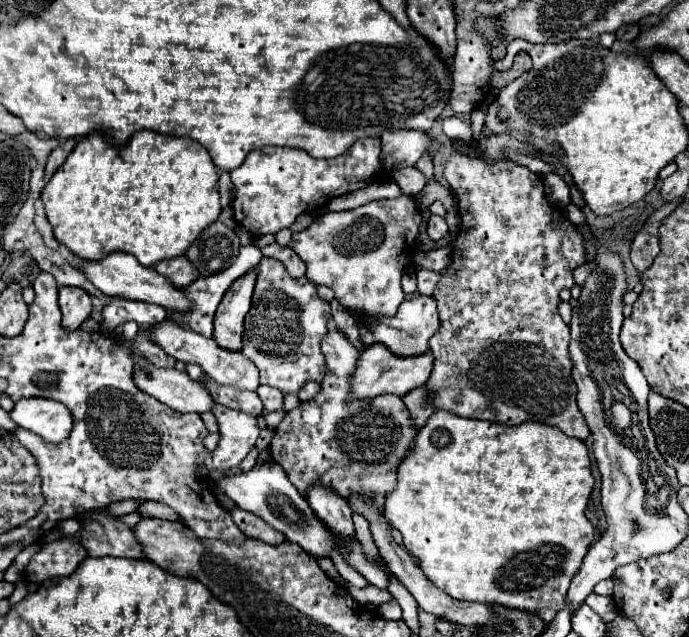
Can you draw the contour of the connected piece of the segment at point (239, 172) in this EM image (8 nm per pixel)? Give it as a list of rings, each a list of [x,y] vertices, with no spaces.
[[[368,136],[356,140],[344,154],[324,160],[294,148],[256,148],[246,156],[242,166],[230,172],[234,184],[234,220],[250,230],[252,236],[290,228],[298,214],[326,206],[334,196],[362,190],[382,178],[380,150],[380,138]]]

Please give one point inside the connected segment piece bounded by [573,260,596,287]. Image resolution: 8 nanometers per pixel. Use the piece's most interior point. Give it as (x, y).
(581, 272)

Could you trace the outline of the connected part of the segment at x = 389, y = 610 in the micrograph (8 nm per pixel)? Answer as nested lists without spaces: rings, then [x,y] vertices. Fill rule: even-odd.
[[[396,600],[382,604],[378,612],[380,612],[380,616],[382,616],[382,618],[388,618],[388,620],[398,620],[398,618],[400,618],[400,614],[402,614],[402,610],[400,610],[400,606],[398,606],[398,602],[396,602]]]

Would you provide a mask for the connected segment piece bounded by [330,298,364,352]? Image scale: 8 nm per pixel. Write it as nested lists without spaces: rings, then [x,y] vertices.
[[[336,298],[330,302],[330,306],[332,306],[332,318],[334,318],[336,326],[338,326],[338,328],[342,328],[342,330],[346,332],[348,340],[350,340],[350,342],[354,342],[358,351],[362,352],[364,347],[359,341],[359,325],[358,320],[356,320],[356,316],[354,316],[354,314],[350,314],[350,310],[348,310],[348,308],[344,308]]]

